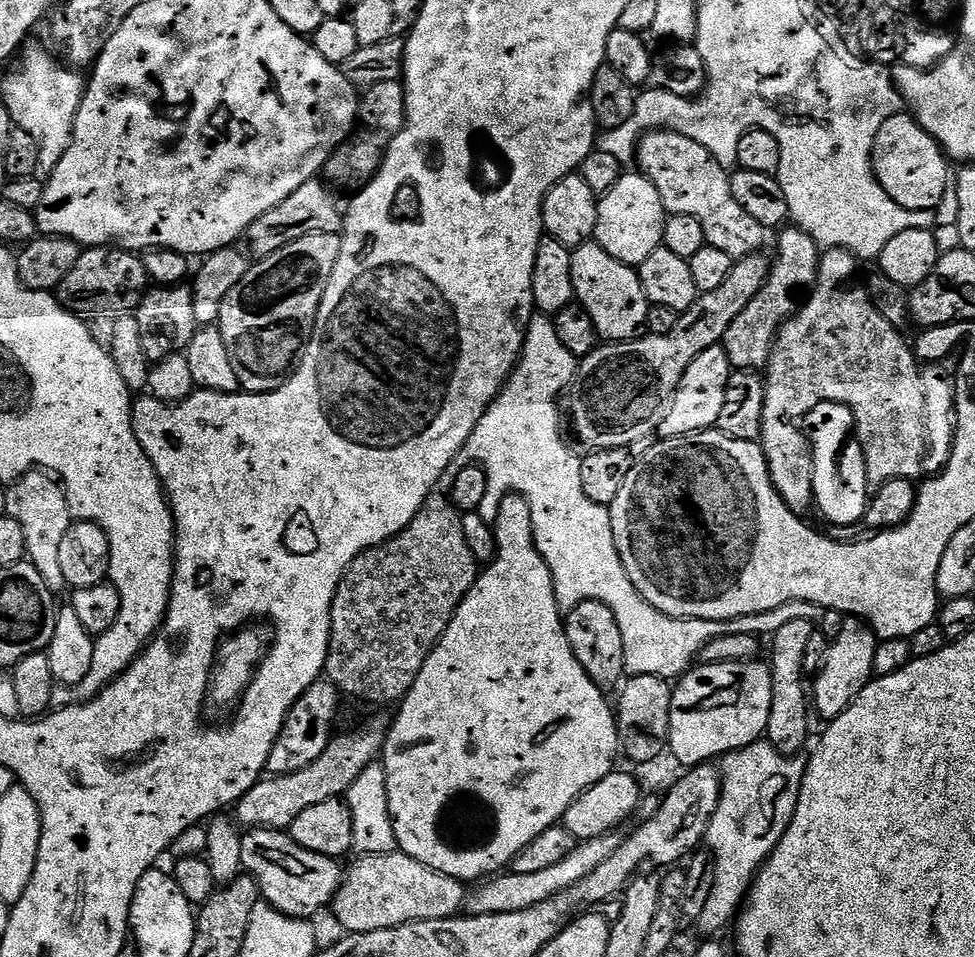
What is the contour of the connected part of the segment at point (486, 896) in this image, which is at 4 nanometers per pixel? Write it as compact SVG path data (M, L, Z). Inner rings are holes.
M608 833L598 838L588 839L577 843L576 848L558 866L550 866L546 870L537 870L535 874L518 874L508 870L497 875L491 882L481 883L467 893L463 911L469 916L489 916L490 914L514 914L522 910L530 910L530 906L538 906L550 898L554 898L559 892L564 892L570 886L582 882L587 874L595 867L606 862L618 850L623 837L619 833Z

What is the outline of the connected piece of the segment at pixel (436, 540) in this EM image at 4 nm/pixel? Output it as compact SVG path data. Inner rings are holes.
M447 495L428 496L410 526L385 544L367 548L346 570L332 603L332 633L324 663L327 679L345 697L353 696L368 704L395 705L403 700L458 606L474 586L477 575L478 563L466 542L463 515Z

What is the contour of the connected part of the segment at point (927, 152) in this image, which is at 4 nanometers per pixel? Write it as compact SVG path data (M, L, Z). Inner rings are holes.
M911 114L886 118L872 147L872 169L886 194L906 210L930 212L939 209L944 191L950 188L950 172L943 148Z

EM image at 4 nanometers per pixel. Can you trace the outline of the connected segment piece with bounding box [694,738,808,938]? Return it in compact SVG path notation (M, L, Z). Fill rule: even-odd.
M761 738L755 744L719 757L718 767L720 801L706 837L707 851L714 858L714 886L702 914L694 922L694 928L704 938L715 937L712 935L722 931L727 924L729 927L744 907L757 872L776 849L794 818L808 761L799 755L783 756L767 739Z

